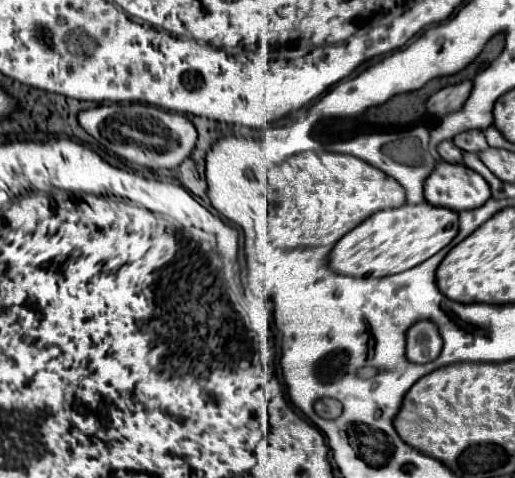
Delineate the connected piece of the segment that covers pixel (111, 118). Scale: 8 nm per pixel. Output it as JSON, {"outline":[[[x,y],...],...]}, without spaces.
{"outline":[[[104,104],[80,112],[78,122],[110,152],[154,170],[176,168],[192,154],[198,142],[198,130],[186,116],[150,104]]]}

